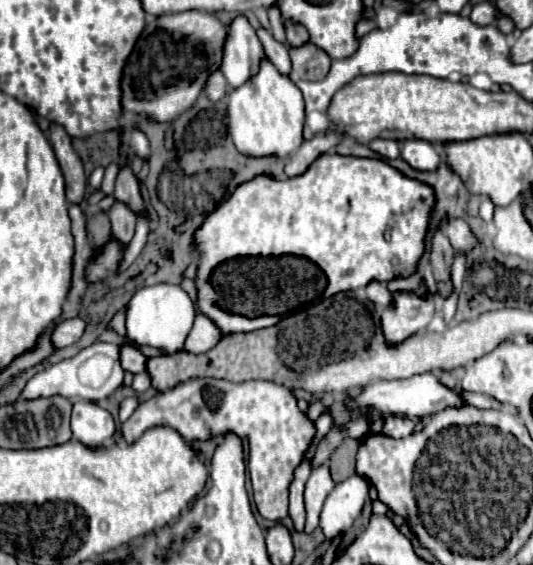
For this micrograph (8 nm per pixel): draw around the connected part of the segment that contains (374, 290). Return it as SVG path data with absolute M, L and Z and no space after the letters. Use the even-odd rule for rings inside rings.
M371 282L371 284L367 286L367 298L369 298L373 304L377 304L377 306L389 306L393 294L387 290L385 284L381 284L381 282Z

